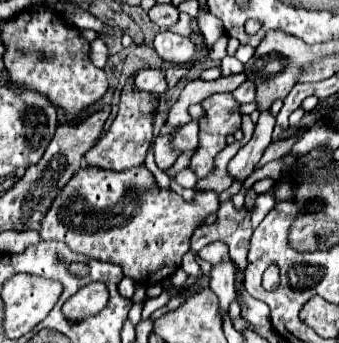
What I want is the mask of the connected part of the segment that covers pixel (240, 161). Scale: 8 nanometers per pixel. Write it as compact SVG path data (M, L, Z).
M269 110L261 112L259 122L255 124L253 138L231 158L231 162L227 166L227 172L231 174L233 180L245 180L253 172L263 150L271 144L273 126L275 126L275 116Z

